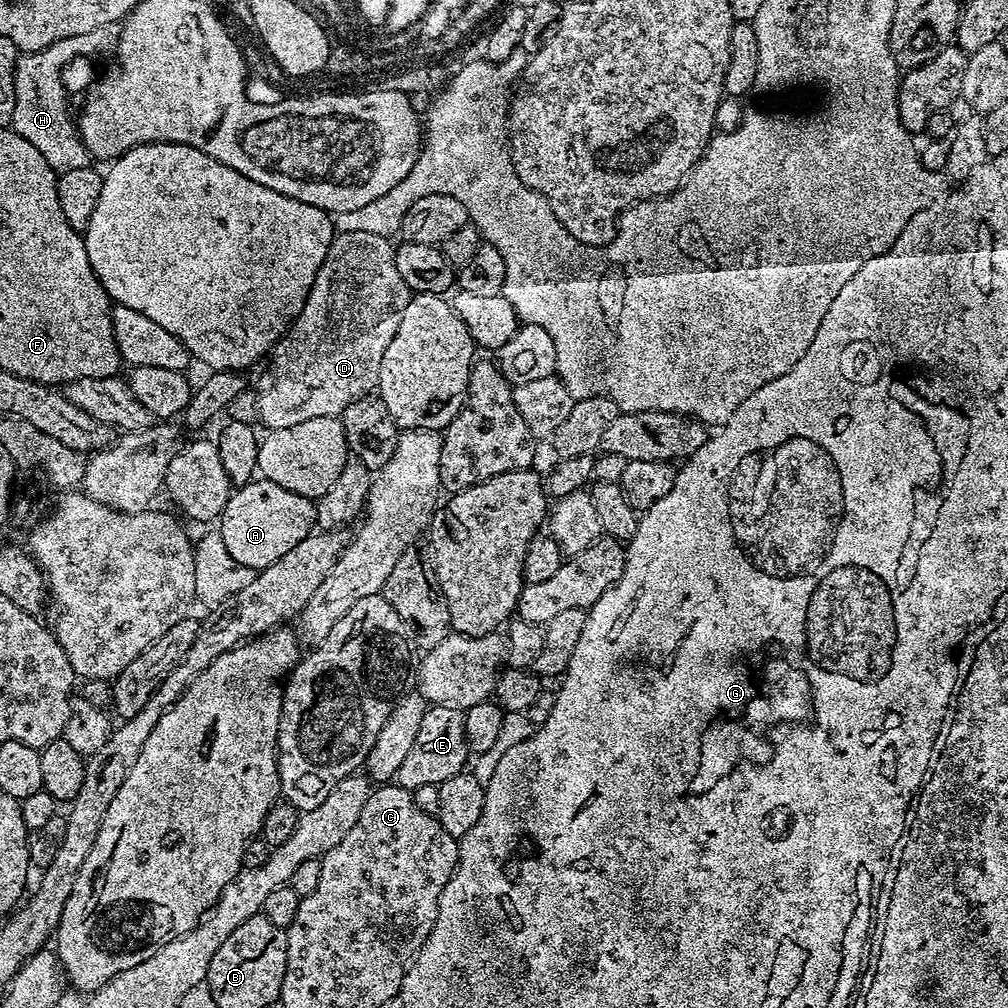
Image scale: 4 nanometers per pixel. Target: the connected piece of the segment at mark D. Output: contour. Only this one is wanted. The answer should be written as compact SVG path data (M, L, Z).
M366 230L333 235L330 250L310 286L302 310L289 323L287 332L272 345L263 365L264 373L254 384L259 423L271 430L298 426L298 422L310 418L339 417L350 402L369 395L380 383L382 354L386 354L386 346L390 346L390 338L394 338L402 323L402 313L413 294L406 282L402 282L402 274L398 274L396 250L389 237L366 234Z

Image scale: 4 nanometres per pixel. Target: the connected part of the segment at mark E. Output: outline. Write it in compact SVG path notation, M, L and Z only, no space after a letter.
M441 704L428 707L422 718L422 727L418 730L418 738L414 738L414 746L410 746L402 766L398 766L395 783L402 788L415 790L418 786L440 785L446 782L446 778L454 778L454 774L465 771L470 760L470 749L466 738L464 715L459 708Z

